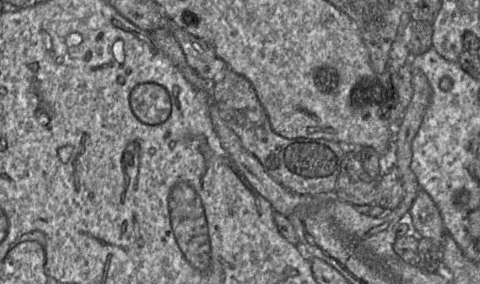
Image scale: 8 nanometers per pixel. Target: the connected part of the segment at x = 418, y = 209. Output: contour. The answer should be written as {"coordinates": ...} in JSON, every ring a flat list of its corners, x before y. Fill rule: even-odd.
{"coordinates":[[424,190,418,192,410,214,413,226,419,235,430,239,437,247,442,247,446,230,440,211,427,192]]}

